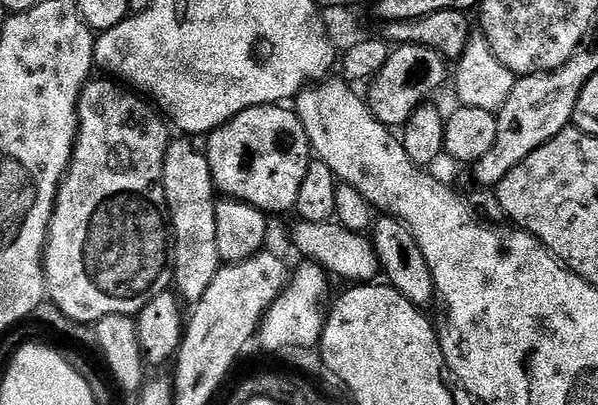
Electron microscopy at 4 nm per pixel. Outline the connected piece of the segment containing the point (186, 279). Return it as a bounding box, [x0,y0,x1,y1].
[162,138,220,302]

